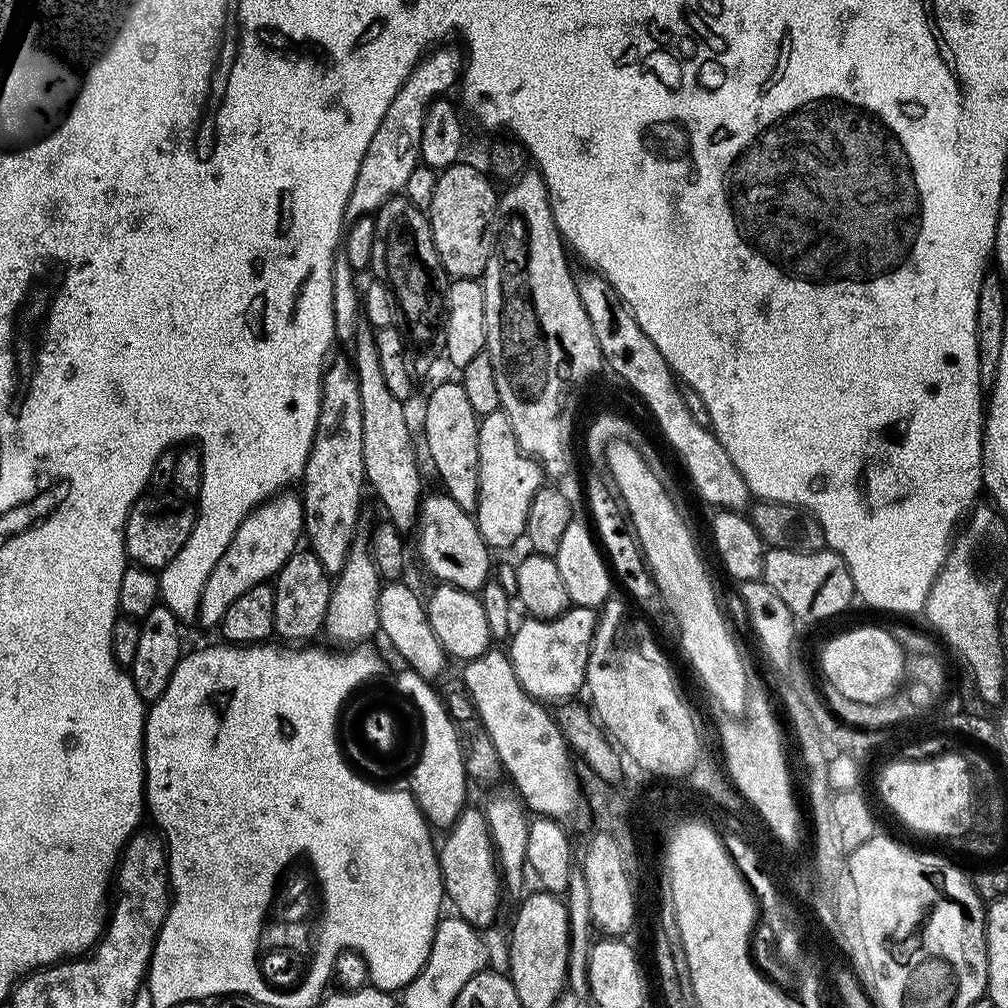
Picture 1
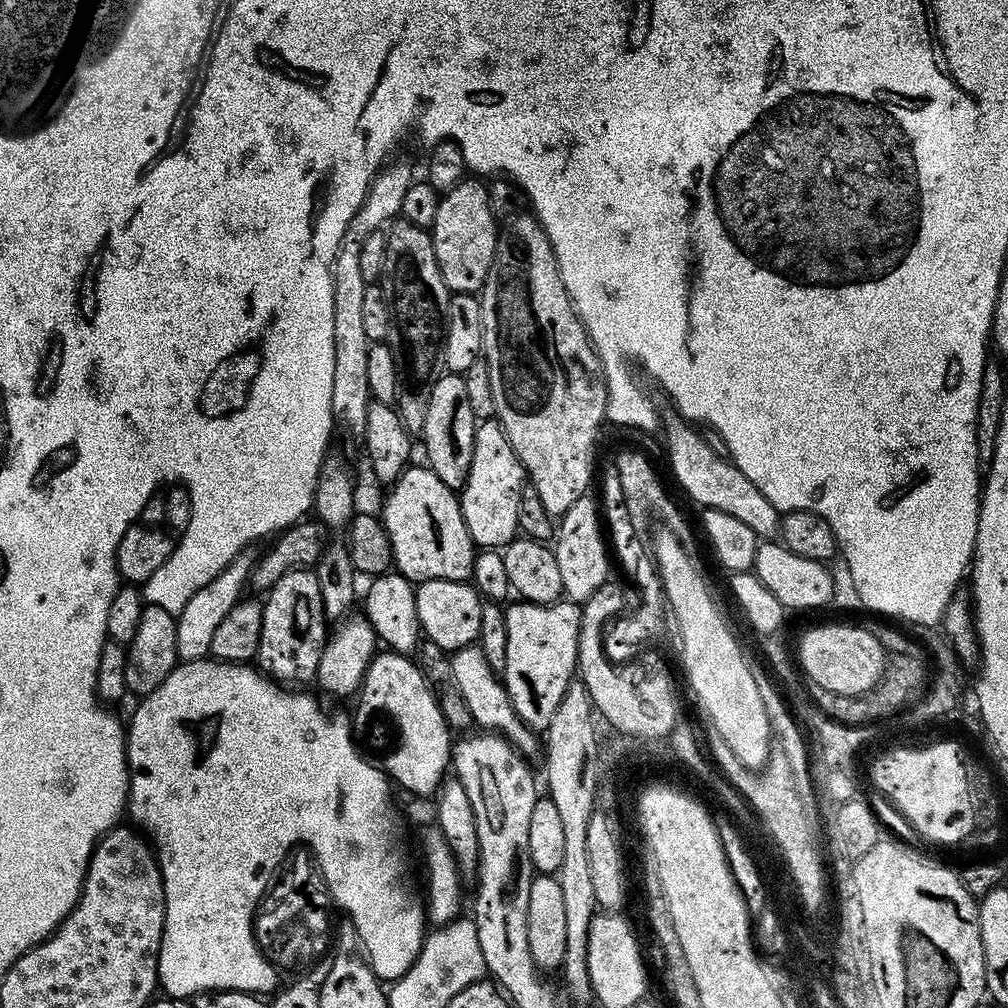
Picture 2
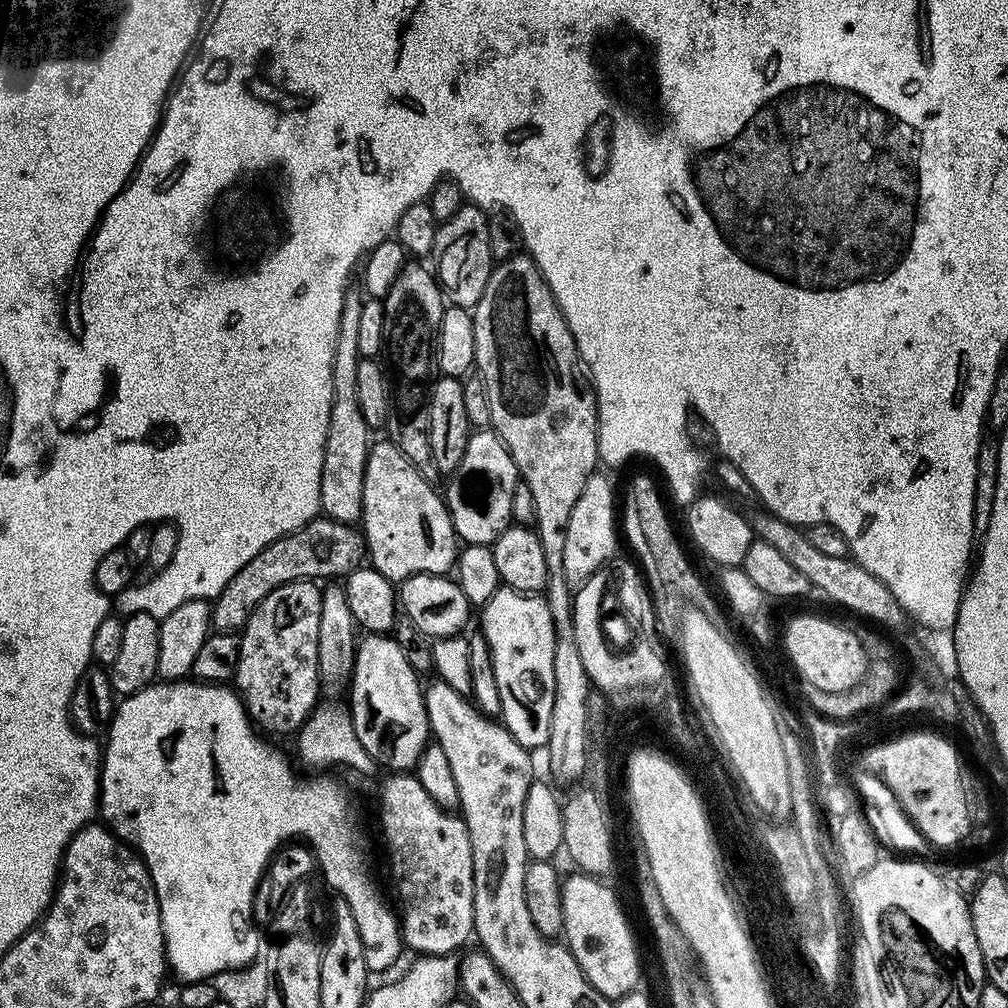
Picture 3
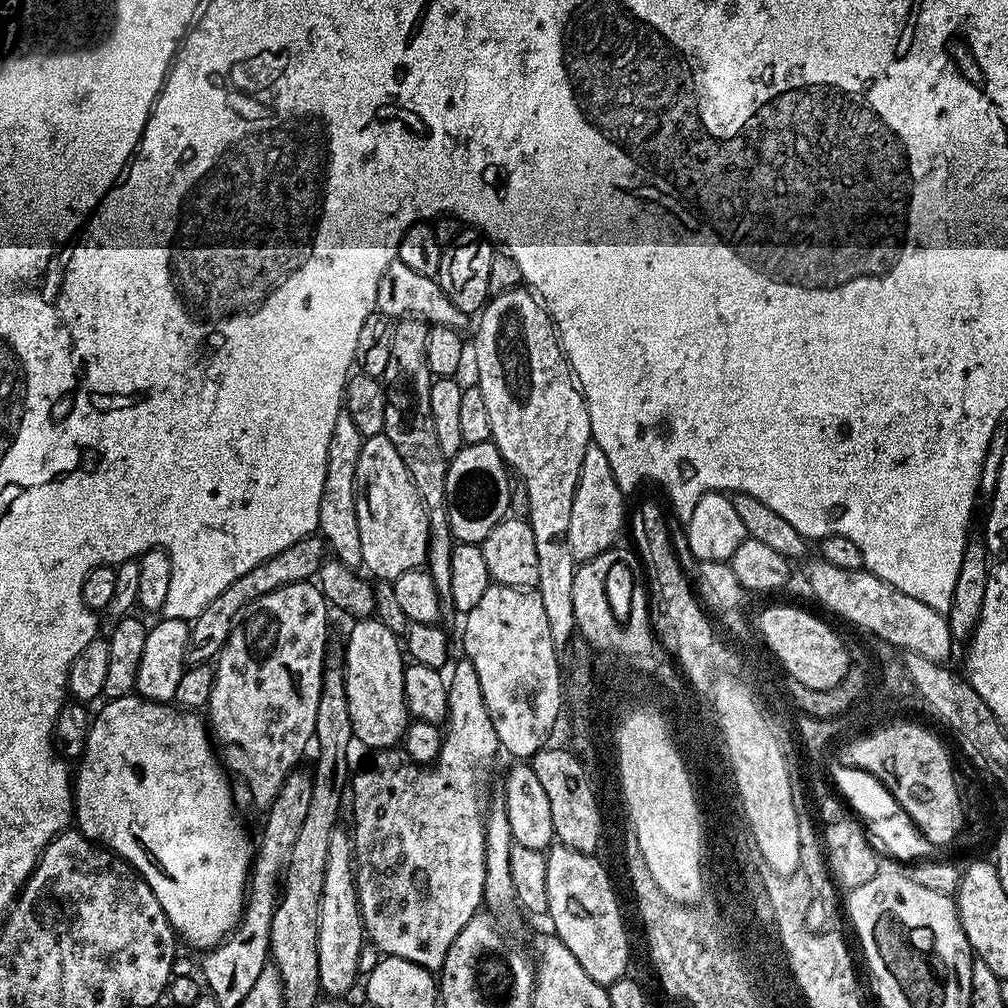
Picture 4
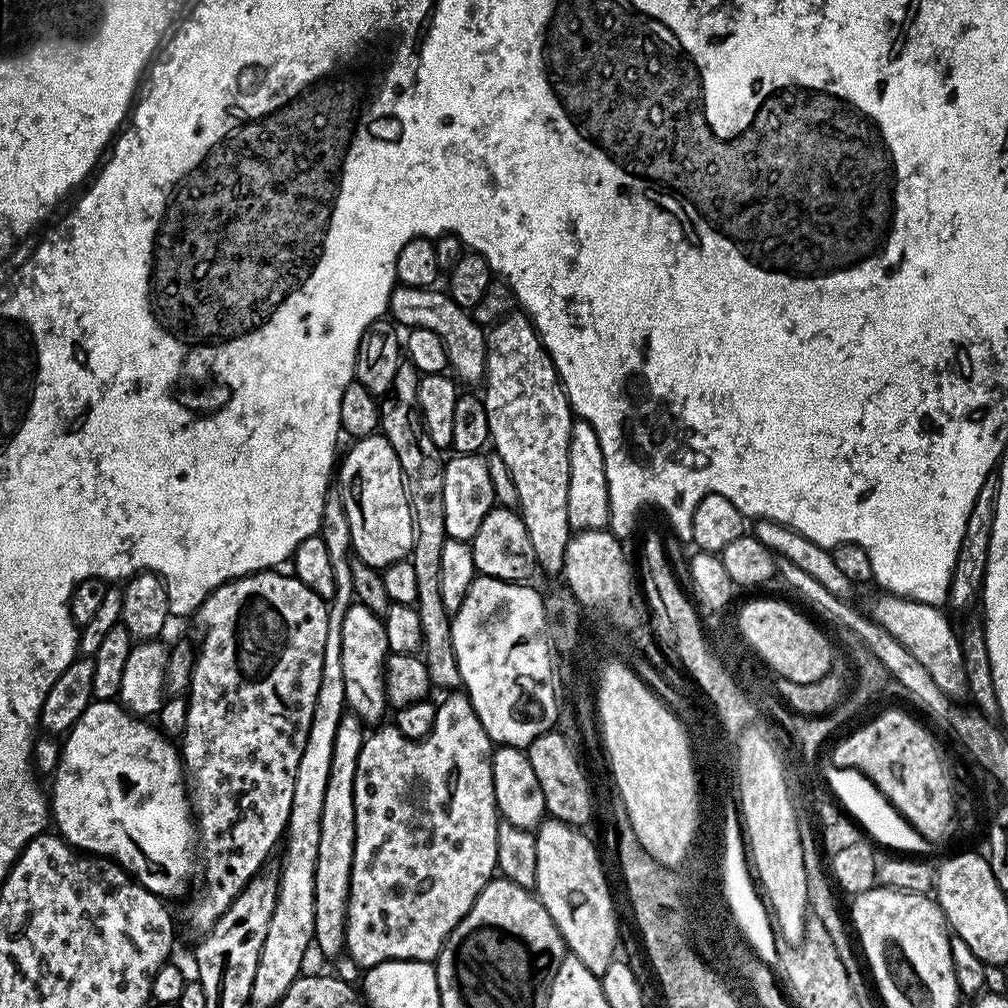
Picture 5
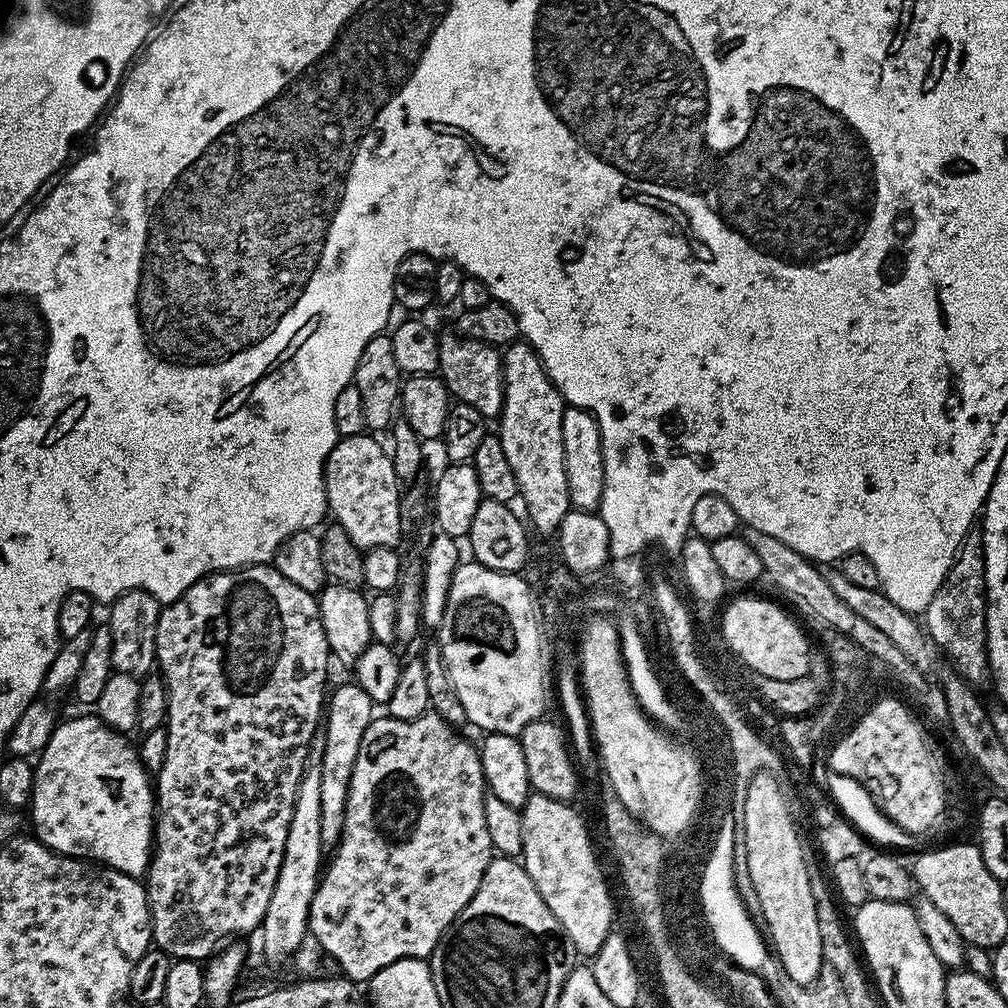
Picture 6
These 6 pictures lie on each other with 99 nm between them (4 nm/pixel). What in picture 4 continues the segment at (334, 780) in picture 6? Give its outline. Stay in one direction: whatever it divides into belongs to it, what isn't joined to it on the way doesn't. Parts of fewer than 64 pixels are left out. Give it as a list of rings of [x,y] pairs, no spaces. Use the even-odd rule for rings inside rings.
[[[337,826],[330,834],[330,850],[326,850],[326,878],[322,878],[322,902],[318,914],[318,978],[320,990],[328,998],[344,998],[349,994],[352,983],[360,972],[360,955],[366,950],[364,919],[360,914],[360,903],[356,893],[356,873],[354,871],[354,840],[351,835]]]

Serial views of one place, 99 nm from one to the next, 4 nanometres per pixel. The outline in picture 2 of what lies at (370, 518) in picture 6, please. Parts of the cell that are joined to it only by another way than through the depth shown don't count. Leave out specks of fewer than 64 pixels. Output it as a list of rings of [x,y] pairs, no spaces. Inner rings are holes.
[[[409,466],[387,492],[382,519],[390,538],[395,571],[413,582],[467,581],[473,575],[478,549],[470,538],[470,530],[466,530],[460,497],[454,489],[446,486],[446,482],[442,482],[431,468]]]

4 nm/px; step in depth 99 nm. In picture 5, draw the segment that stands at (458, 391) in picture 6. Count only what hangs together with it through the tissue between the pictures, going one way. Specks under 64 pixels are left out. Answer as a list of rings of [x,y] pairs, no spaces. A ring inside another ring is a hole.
[[[400,284],[392,289],[392,296],[388,299],[388,312],[397,325],[405,324],[405,329],[434,330],[434,334],[442,338],[442,346],[446,346],[448,368],[454,373],[455,379],[479,385],[484,379],[486,350],[488,349],[485,329],[472,317],[469,309],[458,306],[458,302],[454,302],[447,291],[440,289],[439,292],[438,289],[439,287],[436,286],[415,288],[412,284]]]

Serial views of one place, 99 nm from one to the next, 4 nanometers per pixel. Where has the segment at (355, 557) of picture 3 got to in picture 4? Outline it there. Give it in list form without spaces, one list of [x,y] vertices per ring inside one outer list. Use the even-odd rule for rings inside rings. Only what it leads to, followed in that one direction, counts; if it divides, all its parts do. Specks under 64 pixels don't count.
[[[316,534],[303,536],[301,540],[294,542],[294,546],[286,546],[286,550],[274,554],[274,558],[266,558],[266,562],[254,566],[254,570],[246,570],[242,578],[230,582],[230,586],[226,586],[226,590],[222,590],[222,594],[218,594],[218,598],[214,598],[214,602],[210,602],[210,606],[206,606],[202,614],[191,621],[186,650],[187,663],[194,665],[215,661],[230,638],[233,624],[248,605],[253,604],[262,594],[270,594],[282,586],[311,581],[319,573],[325,559],[326,545],[323,539]]]

